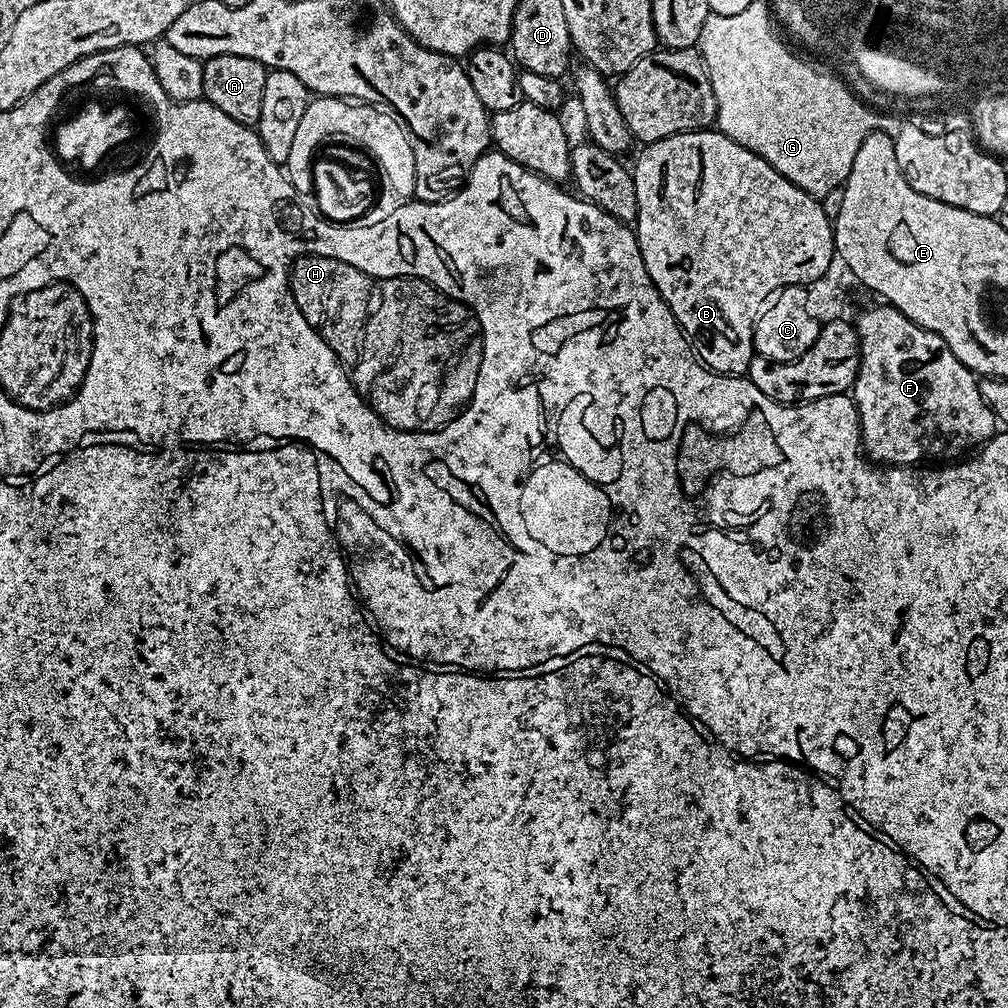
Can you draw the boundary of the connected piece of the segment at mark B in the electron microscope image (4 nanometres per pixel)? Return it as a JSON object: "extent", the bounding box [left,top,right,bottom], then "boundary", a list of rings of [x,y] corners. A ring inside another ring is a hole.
{"extent":[630,130,834,376],"boundary":[[[719,130],[674,134],[653,144],[645,144],[639,150],[640,157],[637,158],[636,165],[631,165],[630,171],[634,178],[634,190],[638,194],[638,214],[634,221],[634,231],[642,254],[642,262],[646,266],[646,274],[650,274],[658,294],[670,306],[674,318],[690,341],[691,351],[695,353],[700,363],[719,376],[744,376],[754,355],[755,322],[765,305],[765,300],[772,292],[777,292],[782,287],[809,286],[826,273],[834,253],[833,221],[829,220],[823,203],[817,197],[794,186],[794,182],[778,174],[778,170],[774,170],[770,162],[746,150],[746,146],[734,142]]]}

